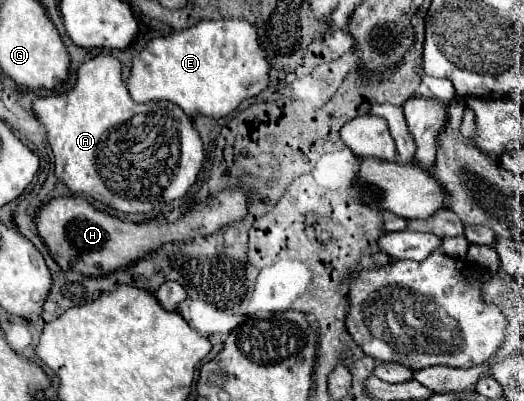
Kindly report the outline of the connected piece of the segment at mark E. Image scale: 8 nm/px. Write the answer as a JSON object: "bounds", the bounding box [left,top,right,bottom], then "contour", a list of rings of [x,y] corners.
{"bounds":[128,20,268,118],"contour":[[[202,20],[192,28],[158,36],[140,48],[132,58],[132,68],[128,76],[128,92],[136,102],[168,100],[178,106],[188,116],[202,112],[212,118],[222,118],[230,114],[246,96],[256,96],[268,86],[268,60],[266,52],[258,42],[256,28],[244,20]]]}

